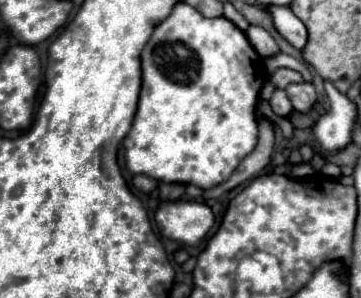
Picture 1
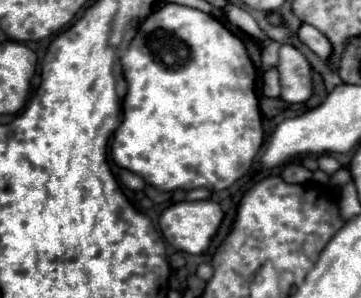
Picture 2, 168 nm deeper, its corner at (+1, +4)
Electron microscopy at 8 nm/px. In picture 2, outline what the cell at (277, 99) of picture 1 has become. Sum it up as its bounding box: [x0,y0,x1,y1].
[264,68,280,98]

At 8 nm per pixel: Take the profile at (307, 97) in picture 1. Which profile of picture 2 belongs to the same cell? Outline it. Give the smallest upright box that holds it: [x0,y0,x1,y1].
[278,44,312,104]

